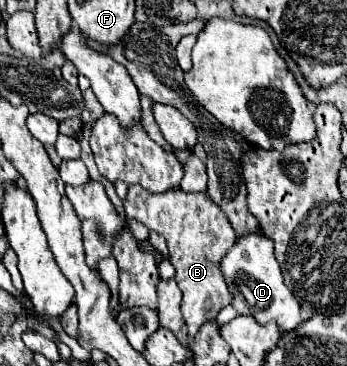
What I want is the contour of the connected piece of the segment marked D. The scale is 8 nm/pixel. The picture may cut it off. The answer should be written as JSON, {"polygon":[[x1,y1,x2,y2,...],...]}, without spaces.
{"polygon":[[249,232,239,236,233,248,229,248,223,256,221,272,229,292,233,294,233,308,239,314,253,316,259,324,275,320,283,330,295,330,295,326,303,322,299,314,299,302,295,300,291,290,287,290,279,262,273,256,273,242,265,234]]}

